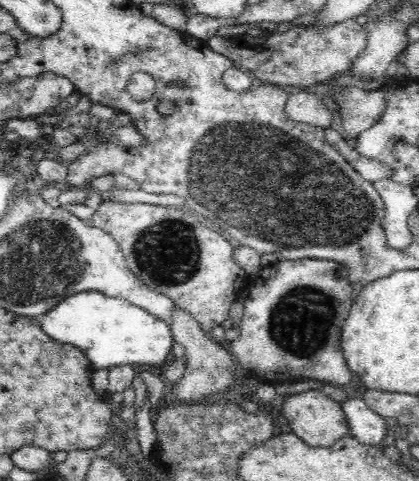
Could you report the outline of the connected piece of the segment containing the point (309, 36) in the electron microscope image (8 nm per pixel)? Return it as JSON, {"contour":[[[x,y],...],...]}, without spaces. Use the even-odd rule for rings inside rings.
{"contour":[[[355,19],[334,24],[326,29],[317,27],[292,26],[284,33],[263,32],[258,37],[212,36],[207,40],[210,48],[221,56],[234,62],[235,66],[249,69],[264,84],[286,86],[309,86],[329,83],[333,74],[351,68],[351,62],[366,48],[368,32],[364,25]]]}

